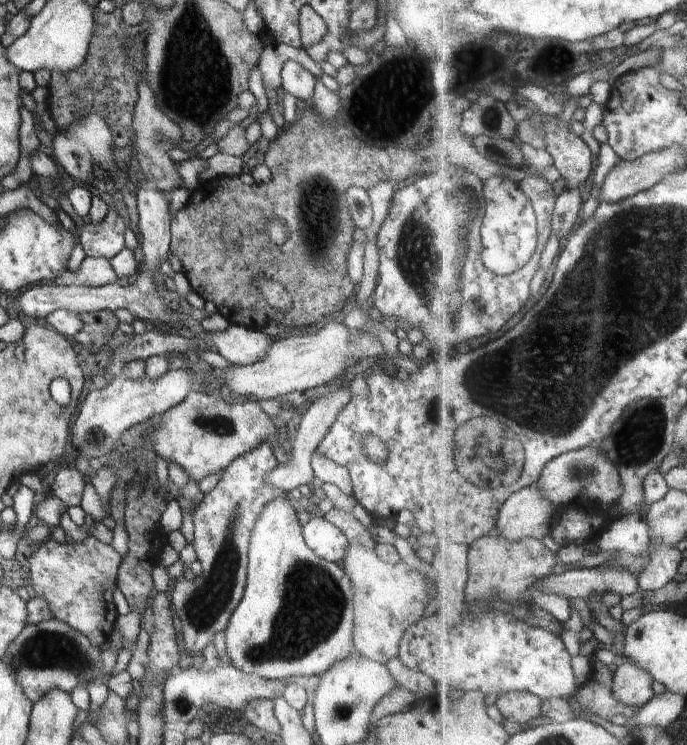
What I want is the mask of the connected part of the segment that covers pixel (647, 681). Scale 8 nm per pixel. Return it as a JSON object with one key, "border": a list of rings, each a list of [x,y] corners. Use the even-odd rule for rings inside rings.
{"border":[[[628,661],[617,667],[614,678],[614,694],[628,706],[636,706],[642,710],[656,696],[654,692],[654,676]]]}

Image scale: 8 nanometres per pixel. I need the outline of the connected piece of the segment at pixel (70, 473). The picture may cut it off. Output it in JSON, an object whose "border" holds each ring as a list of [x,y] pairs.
{"border":[[[76,464],[62,466],[57,469],[54,482],[50,484],[49,490],[62,500],[66,509],[70,506],[78,506],[82,500],[82,492],[86,482],[84,481],[84,471]]]}

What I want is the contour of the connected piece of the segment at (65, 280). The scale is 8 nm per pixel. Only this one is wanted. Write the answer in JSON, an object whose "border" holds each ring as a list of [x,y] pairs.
{"border":[[[86,257],[78,270],[62,272],[60,278],[52,285],[85,286],[86,288],[100,288],[107,284],[116,283],[116,273],[110,266],[110,261],[100,257]]]}

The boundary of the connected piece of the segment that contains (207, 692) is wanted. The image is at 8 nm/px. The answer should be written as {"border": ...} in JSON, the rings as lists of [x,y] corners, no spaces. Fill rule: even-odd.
{"border":[[[221,664],[215,669],[206,667],[205,670],[196,670],[191,666],[178,668],[166,678],[164,682],[164,706],[162,706],[162,720],[165,724],[176,722],[189,723],[199,715],[199,711],[206,702],[212,702],[224,710],[239,714],[245,710],[252,700],[282,698],[286,686],[292,683],[305,684],[306,678],[289,677],[280,680],[268,680],[254,673],[245,673],[236,670],[232,665]]]}

